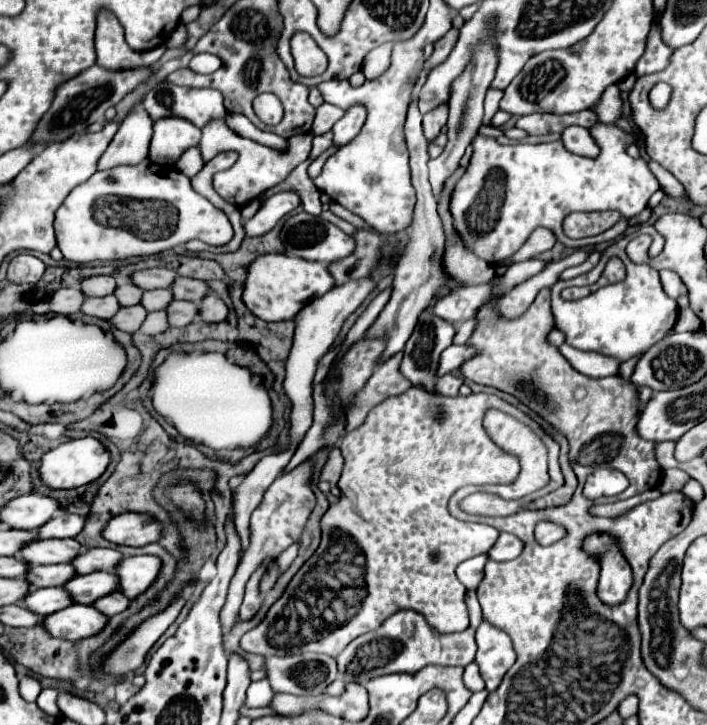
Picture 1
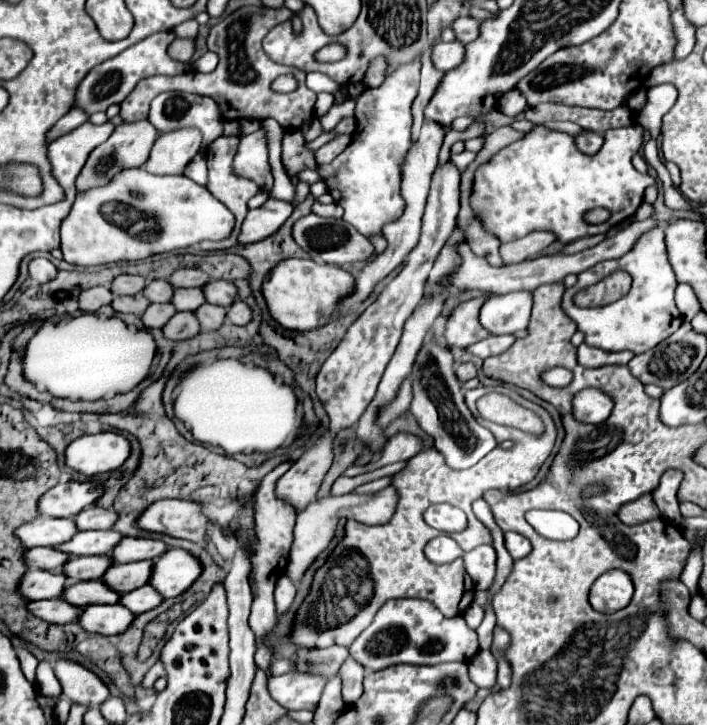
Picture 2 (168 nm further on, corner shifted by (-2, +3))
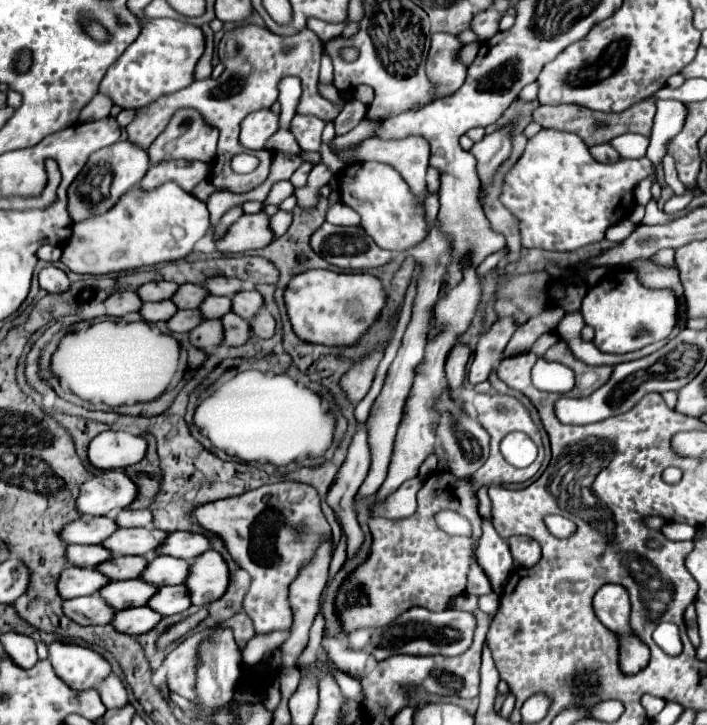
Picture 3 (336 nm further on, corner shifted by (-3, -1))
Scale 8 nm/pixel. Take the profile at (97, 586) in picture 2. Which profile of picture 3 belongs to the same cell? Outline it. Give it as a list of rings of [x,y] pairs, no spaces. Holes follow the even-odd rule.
[[[140,579],[132,581],[112,581],[98,593],[110,607],[114,609],[128,609],[128,607],[142,607],[146,601],[158,591],[158,587],[148,585]]]

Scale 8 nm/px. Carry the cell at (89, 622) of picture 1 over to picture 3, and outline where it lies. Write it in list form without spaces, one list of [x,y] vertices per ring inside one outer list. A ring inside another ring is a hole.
[[[132,607],[116,611],[110,625],[126,635],[142,635],[150,631],[160,621],[160,615],[150,607]]]

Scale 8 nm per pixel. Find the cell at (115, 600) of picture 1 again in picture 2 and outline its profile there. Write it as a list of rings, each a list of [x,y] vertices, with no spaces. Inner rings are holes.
[[[149,585],[149,587],[141,587],[137,591],[125,593],[125,599],[121,599],[121,605],[129,607],[133,613],[139,615],[139,613],[145,613],[149,609],[159,607],[163,601],[165,601],[165,597]]]

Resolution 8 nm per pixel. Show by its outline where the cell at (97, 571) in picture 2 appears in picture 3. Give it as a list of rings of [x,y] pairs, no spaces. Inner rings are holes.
[[[118,555],[118,557],[110,557],[106,563],[100,563],[96,567],[96,571],[102,571],[102,573],[110,575],[110,581],[136,579],[144,571],[146,565],[148,565],[148,559],[146,557]]]

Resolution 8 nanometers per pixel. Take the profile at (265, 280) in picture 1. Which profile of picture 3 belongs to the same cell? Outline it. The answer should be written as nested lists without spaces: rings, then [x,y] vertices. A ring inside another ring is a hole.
[[[308,269],[306,273],[290,279],[284,291],[284,305],[294,333],[302,341],[320,345],[352,345],[376,319],[384,307],[384,287],[382,283],[360,271],[338,273],[328,269]]]

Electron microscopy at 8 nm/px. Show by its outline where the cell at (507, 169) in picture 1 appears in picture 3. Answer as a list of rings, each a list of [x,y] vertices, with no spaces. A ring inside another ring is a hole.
[[[542,129],[534,137],[528,139],[528,145],[516,165],[506,173],[502,185],[502,203],[506,203],[508,211],[516,215],[522,247],[540,247],[548,251],[574,251],[578,247],[596,243],[604,239],[604,233],[610,225],[622,219],[628,219],[634,211],[636,199],[634,189],[638,183],[654,173],[654,167],[648,157],[640,159],[616,159],[612,163],[600,163],[590,153],[586,143],[578,139],[574,133],[558,131],[558,129]]]

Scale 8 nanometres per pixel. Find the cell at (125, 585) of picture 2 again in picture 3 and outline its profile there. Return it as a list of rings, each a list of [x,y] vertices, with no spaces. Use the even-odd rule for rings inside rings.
[[[156,557],[146,565],[146,571],[140,579],[146,579],[146,583],[154,583],[156,587],[162,585],[180,585],[184,583],[188,575],[190,563],[176,557]]]

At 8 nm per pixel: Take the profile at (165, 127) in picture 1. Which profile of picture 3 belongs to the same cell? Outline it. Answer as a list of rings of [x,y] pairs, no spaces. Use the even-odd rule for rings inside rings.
[[[172,159],[156,163],[148,169],[144,179],[140,181],[142,187],[154,189],[160,183],[174,181],[184,191],[192,191],[200,181],[204,181],[208,175],[208,165],[202,161],[184,161],[184,159]]]

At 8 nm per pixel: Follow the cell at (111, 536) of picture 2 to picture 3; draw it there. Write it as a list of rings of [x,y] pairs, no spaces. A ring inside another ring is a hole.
[[[154,527],[148,529],[118,529],[106,543],[100,543],[106,547],[112,555],[148,555],[154,553],[154,549],[164,541],[168,533],[158,531]]]

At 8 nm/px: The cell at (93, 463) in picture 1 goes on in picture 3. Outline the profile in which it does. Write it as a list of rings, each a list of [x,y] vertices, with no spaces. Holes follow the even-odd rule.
[[[104,431],[88,445],[88,459],[96,469],[122,469],[138,463],[146,453],[146,441],[132,433]]]

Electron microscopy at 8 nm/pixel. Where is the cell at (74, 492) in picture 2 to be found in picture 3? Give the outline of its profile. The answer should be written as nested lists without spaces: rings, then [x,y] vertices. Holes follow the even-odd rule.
[[[106,471],[90,477],[80,487],[76,511],[80,515],[108,515],[128,507],[136,497],[136,485],[122,471]]]

